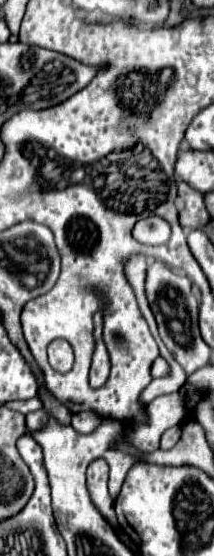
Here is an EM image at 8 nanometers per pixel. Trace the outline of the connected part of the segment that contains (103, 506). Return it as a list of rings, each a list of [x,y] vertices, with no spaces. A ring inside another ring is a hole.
[[[99,458],[92,461],[86,471],[86,483],[90,497],[100,513],[110,521],[112,525],[116,523],[114,515],[114,499],[108,495],[109,467],[104,459]]]

